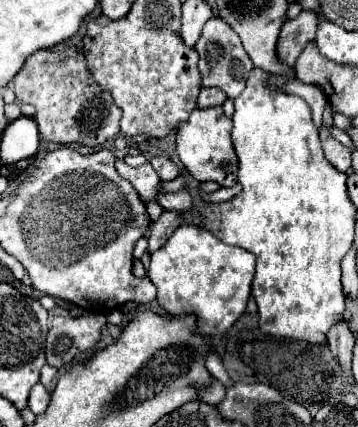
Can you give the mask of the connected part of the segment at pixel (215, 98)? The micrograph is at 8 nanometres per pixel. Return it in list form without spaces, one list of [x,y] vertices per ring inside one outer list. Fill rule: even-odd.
[[[200,89],[198,107],[200,107],[200,109],[208,109],[208,107],[224,105],[226,99],[228,99],[228,97],[226,97],[224,91],[220,91],[220,89]]]

